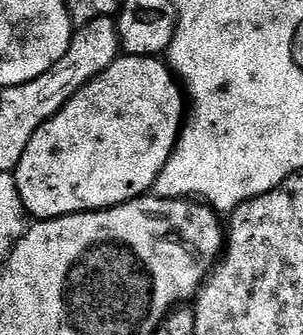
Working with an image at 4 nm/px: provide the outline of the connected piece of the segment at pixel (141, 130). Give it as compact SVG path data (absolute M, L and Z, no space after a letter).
M119 56L55 118L49 118L28 144L16 171L18 191L22 193L27 211L38 220L63 218L66 214L111 210L133 198L149 195L154 181L174 154L187 110L183 87L161 57Z

